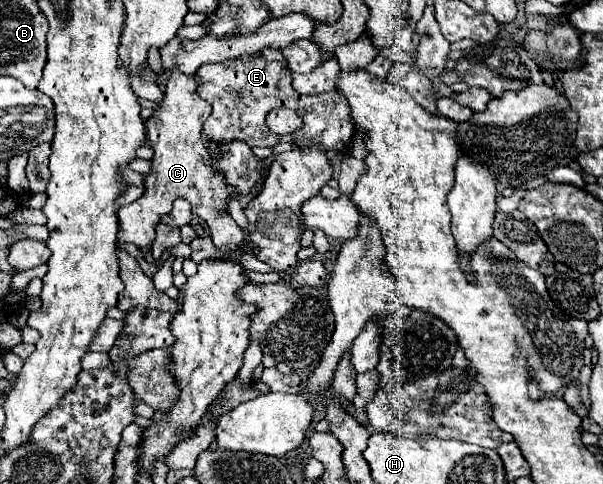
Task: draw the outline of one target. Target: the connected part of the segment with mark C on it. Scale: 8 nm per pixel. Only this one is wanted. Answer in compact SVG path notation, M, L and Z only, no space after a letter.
M172 71L164 99L154 109L154 115L146 121L148 143L154 149L152 175L146 179L144 195L118 209L118 219L122 223L118 243L134 243L138 249L150 253L156 239L156 225L162 221L162 215L172 211L172 203L182 197L188 199L192 212L200 216L209 228L210 237L221 254L231 253L244 244L241 228L225 212L225 201L228 197L226 179L212 167L210 153L202 141L202 125L212 113L210 103L196 95L198 79L186 77L180 71Z

